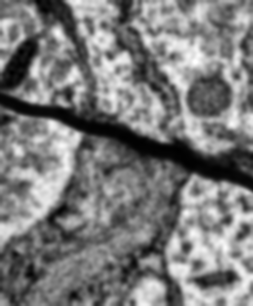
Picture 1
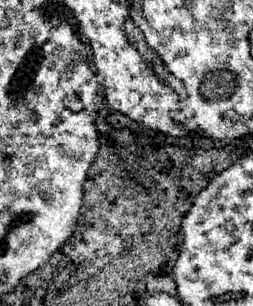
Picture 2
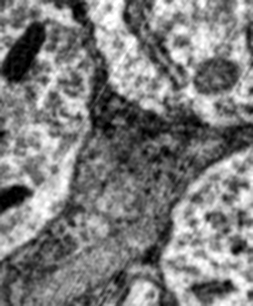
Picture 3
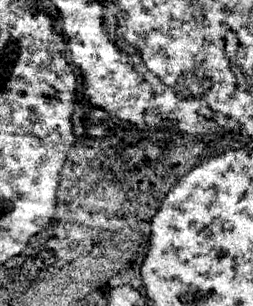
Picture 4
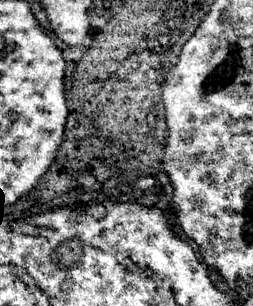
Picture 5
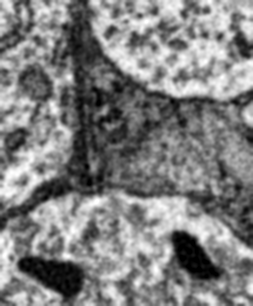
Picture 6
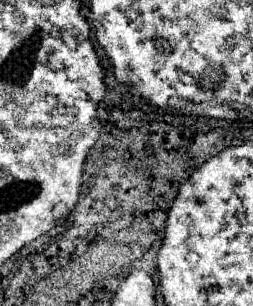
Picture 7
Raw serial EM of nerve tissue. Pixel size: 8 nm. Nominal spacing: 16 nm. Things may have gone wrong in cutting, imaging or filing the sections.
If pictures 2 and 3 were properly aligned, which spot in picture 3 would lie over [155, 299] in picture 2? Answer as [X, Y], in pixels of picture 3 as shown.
[139, 285]

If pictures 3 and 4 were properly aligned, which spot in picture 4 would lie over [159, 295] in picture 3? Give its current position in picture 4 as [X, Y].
[144, 305]

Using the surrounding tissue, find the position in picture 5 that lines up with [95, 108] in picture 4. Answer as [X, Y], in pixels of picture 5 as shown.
[153, 203]

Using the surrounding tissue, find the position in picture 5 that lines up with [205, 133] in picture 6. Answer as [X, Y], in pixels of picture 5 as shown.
[98, 77]

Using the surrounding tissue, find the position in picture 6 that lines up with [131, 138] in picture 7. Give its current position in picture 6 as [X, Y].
[111, 152]

